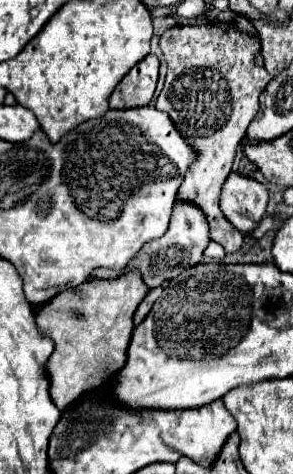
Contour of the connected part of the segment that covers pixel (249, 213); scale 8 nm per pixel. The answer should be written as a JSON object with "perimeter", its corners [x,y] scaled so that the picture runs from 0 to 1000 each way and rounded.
{"perimeter":[[[788,367],[754,401],[754,443],[782,468],[850,498],[904,456],[918,401],[870,376]]]}

